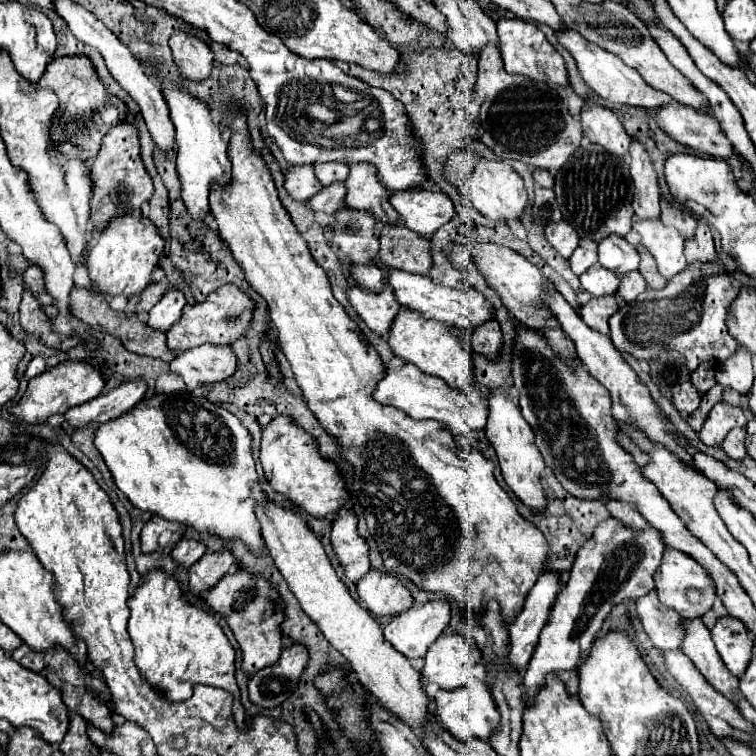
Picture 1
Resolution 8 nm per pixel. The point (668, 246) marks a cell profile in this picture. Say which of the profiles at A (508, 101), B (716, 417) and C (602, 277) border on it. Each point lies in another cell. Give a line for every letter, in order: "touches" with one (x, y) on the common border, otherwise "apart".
A: apart
B: apart
C: apart

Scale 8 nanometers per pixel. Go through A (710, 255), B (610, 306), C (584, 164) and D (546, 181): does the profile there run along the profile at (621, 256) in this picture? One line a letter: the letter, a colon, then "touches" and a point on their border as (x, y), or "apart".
A: apart
B: apart
C: touches (609, 235)
D: apart

